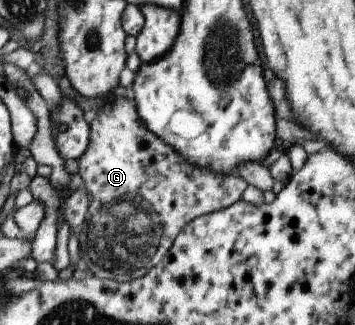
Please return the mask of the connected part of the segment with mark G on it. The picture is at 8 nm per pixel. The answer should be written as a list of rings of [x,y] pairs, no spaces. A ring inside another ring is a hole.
[[[126,97],[106,100],[96,113],[96,118],[89,124],[90,144],[77,160],[78,173],[87,194],[92,196],[84,224],[78,232],[79,256],[82,266],[93,276],[119,283],[130,282],[147,275],[164,258],[180,230],[184,230],[191,220],[240,202],[249,184],[234,173],[218,174],[186,162],[170,144],[146,128],[135,103]]]

